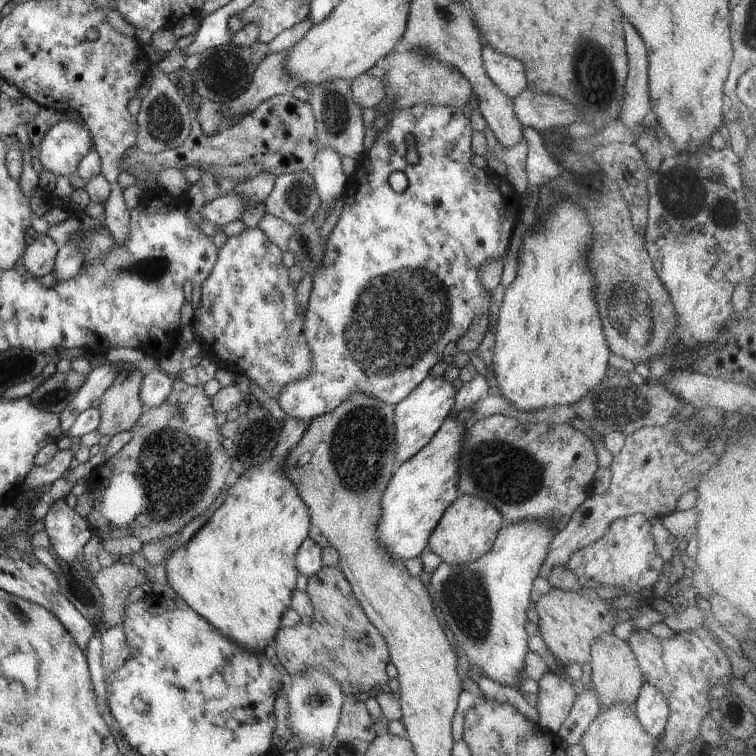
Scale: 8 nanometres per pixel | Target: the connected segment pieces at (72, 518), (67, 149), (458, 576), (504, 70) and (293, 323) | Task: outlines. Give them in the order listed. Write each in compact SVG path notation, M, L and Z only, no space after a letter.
M66 498L57 499L49 507L44 517L45 530L49 536L50 546L56 558L61 558L69 565L76 566L83 546L95 540L86 517L68 506Z
M61 121L46 132L37 158L43 169L56 177L71 176L90 150L92 137L87 127L76 121Z
M524 520L516 524L505 524L498 532L492 548L484 556L460 566L450 566L442 561L430 578L433 604L439 611L446 631L454 636L454 644L465 650L471 665L480 668L486 677L500 682L502 686L519 690L518 684L524 676L520 672L523 672L524 658L529 651L529 636L524 624L527 620L526 611L531 608L530 600L533 598L532 583L540 574L544 558L548 556L548 546L557 532L548 520Z
M485 44L482 53L482 62L488 78L502 90L506 96L514 98L527 88L526 70L514 58L500 54L490 44Z
M246 228L238 236L230 236L218 249L218 260L201 284L201 301L194 309L193 334L201 338L203 352L219 368L237 375L246 374L275 399L292 380L304 380L312 372L312 354L304 338L305 313L296 300L297 284L290 283L288 268L282 262L282 250L258 228Z

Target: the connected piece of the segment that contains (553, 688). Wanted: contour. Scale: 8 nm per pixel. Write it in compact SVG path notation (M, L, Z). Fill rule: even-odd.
M549 671L538 680L538 686L537 710L540 717L537 725L557 733L576 702L577 685L559 673Z

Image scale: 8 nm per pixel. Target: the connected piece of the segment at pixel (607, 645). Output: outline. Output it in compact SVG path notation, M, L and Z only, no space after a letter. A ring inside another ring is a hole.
M611 630L600 634L592 643L591 660L588 663L591 666L592 683L598 694L601 710L622 702L635 704L644 678L638 660L635 654L632 654L627 640L618 638Z

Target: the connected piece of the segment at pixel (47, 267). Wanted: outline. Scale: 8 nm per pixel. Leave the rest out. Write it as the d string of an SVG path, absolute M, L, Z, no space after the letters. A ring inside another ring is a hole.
M40 234L26 247L22 262L31 276L40 278L54 271L57 252L56 242L49 235Z

